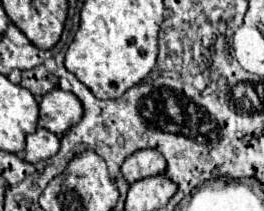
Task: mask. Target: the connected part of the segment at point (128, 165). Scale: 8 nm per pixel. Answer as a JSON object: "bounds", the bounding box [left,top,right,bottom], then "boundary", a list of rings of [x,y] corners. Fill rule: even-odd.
{"bounds":[121,148,165,184],"boundary":[[[147,148],[147,150],[137,150],[133,152],[121,166],[121,172],[125,176],[125,180],[129,184],[133,184],[135,180],[141,180],[141,178],[147,178],[147,176],[153,176],[153,174],[163,174],[165,172],[165,158],[153,150],[153,148]]]}

